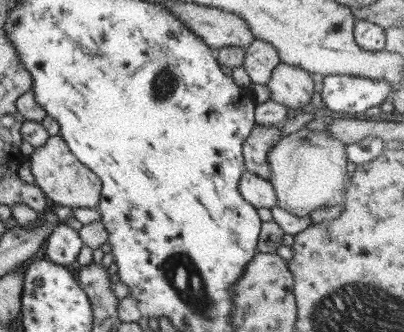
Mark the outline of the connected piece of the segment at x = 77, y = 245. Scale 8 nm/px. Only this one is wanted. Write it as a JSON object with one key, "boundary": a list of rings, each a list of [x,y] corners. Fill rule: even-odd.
{"boundary":[[[65,224],[56,225],[45,244],[45,258],[64,266],[77,261],[80,250],[84,246],[79,231]]]}

